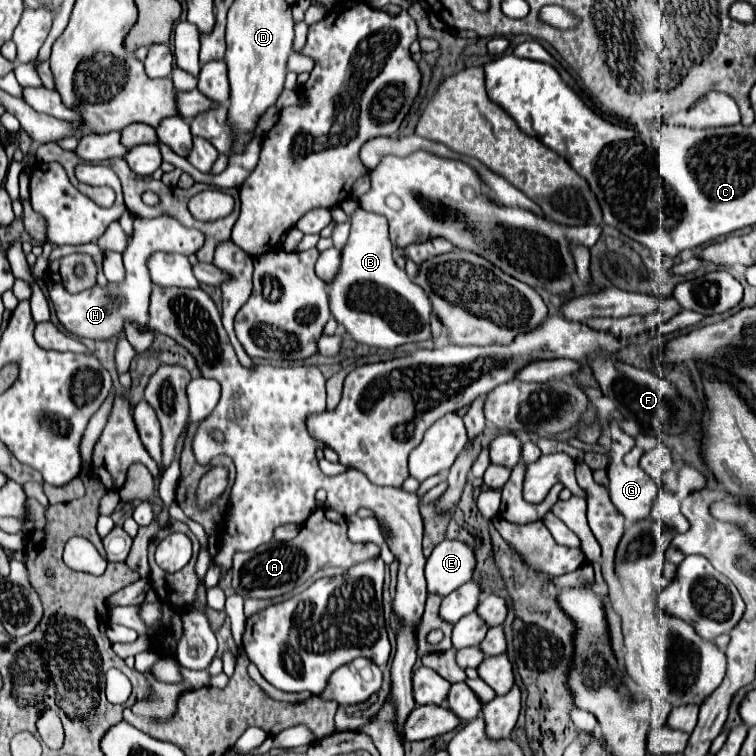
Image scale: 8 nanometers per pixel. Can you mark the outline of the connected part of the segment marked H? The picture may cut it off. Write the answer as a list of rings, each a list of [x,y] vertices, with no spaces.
[[[159,216],[159,218],[135,218],[135,232],[133,238],[123,252],[123,266],[125,266],[125,280],[121,284],[107,284],[93,288],[87,288],[79,294],[69,294],[61,284],[49,282],[49,298],[53,302],[55,314],[63,328],[75,336],[91,338],[91,340],[109,340],[123,332],[125,322],[145,326],[149,318],[149,294],[151,294],[151,276],[147,270],[147,258],[153,252],[177,252],[177,254],[195,254],[203,246],[203,234],[181,226],[171,216]]]

